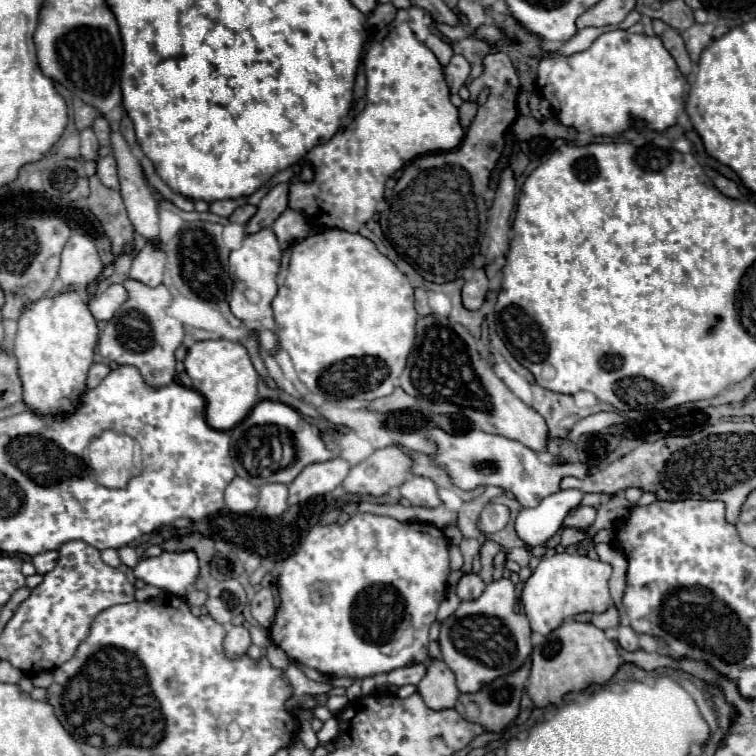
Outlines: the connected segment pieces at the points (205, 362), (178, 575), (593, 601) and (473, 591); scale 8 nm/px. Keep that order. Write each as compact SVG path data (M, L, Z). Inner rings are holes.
M227 339L197 341L195 345L191 345L185 357L185 371L191 377L193 389L199 391L209 403L209 413L205 415L207 423L211 423L211 427L219 431L229 431L239 425L255 407L255 403L259 403L259 375L249 359L247 349L241 343L233 343Z
M193 551L161 553L159 557L141 559L133 571L147 585L185 595L199 575L199 561Z
M555 553L551 557L543 557L521 593L527 619L531 621L531 629L535 633L549 635L569 617L575 617L585 611L589 613L607 611L607 607L611 605L607 585L609 577L611 577L611 565L599 559L591 559L587 555Z
M467 573L461 577L459 585L457 585L457 595L461 601L471 601L471 599L477 599L485 589L485 583L481 581L479 575L475 573Z

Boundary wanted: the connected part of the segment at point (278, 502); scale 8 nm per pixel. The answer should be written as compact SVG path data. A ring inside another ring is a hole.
M267 483L261 487L261 493L259 493L259 511L265 517L279 517L289 509L287 497L289 497L287 485Z

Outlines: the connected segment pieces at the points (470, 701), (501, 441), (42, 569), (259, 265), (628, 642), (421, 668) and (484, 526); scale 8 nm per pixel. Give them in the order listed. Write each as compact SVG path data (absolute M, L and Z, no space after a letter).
M521 667L519 671L505 675L503 679L495 679L495 683L489 683L487 687L483 687L483 691L479 691L475 695L471 695L471 693L459 695L459 699L457 699L459 715L463 715L467 721L479 723L487 731L501 733L519 715L519 701L521 701L521 693L523 693L527 677L529 677L527 669Z
M435 427L427 431L427 439L435 443L437 455L433 457L433 463L447 469L449 479L461 487L461 489L477 489L477 487L501 487L505 491L511 491L515 499L523 507L537 507L541 499L547 495L561 491L559 481L567 475L585 479L589 467L583 467L583 463L569 463L569 465L553 465L547 461L541 461L539 455L533 451L527 451L523 443L515 443L501 435L491 435L485 431L471 431L467 435L449 435L443 429Z
M47 551L47 553L41 553L41 555L33 557L33 565L35 565L39 575L49 573L55 567L55 563L57 563L57 551Z
M271 229L247 235L241 249L233 251L229 257L229 271L235 281L233 297L229 305L231 305L233 315L243 321L247 331L259 333L261 329L275 329L271 301L277 295L279 265L281 265L281 247Z
M619 625L619 637L617 637L619 645L627 651L635 651L639 649L639 639L637 639L637 633L629 627L629 625Z
M419 663L419 665L413 665L413 667L401 667L401 669L395 669L391 673L387 673L387 683L393 683L393 685L417 685L427 673L427 665L425 663Z
M489 503L479 517L479 529L485 535L489 535L489 533L495 533L495 531L501 531L509 523L509 519L511 519L511 515L509 515L507 505Z

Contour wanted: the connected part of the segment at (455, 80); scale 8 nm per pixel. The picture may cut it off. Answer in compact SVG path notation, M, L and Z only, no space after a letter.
M453 55L451 57L449 65L445 67L445 79L447 79L447 85L449 85L451 93L459 91L459 87L467 81L469 71L471 71L471 67L465 61L465 57L461 57L461 55Z

